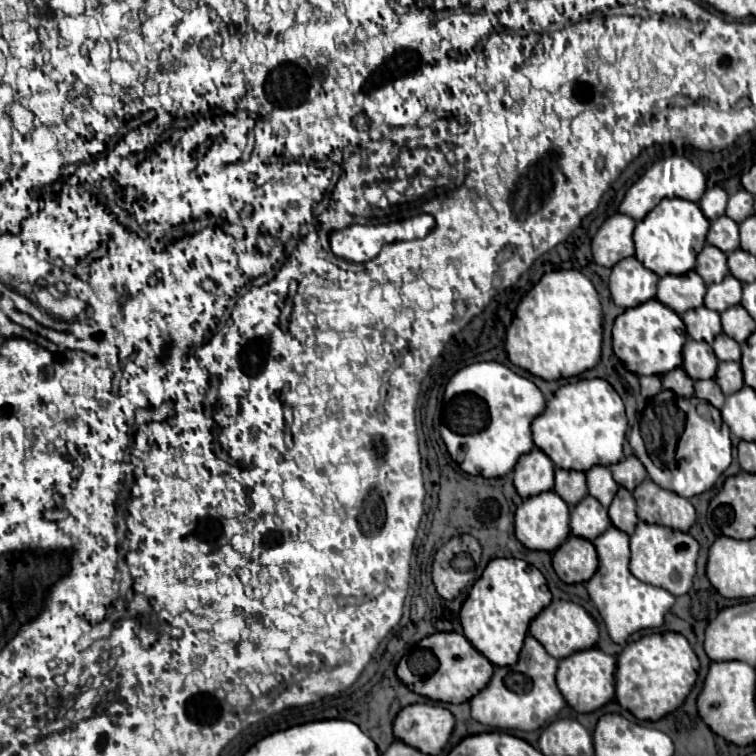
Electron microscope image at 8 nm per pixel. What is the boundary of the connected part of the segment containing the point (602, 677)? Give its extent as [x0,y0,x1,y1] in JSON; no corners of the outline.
[557,648,615,712]

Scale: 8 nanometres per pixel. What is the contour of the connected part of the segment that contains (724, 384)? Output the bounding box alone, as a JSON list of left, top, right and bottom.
[717,362,743,396]

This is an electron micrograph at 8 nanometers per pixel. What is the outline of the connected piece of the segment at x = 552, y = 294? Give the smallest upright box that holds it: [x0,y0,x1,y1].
[505,270,601,380]

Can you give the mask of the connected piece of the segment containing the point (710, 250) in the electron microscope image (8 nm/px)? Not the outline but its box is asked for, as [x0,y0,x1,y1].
[695,246,729,284]

